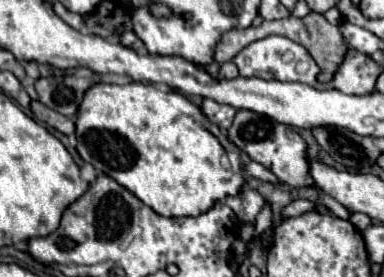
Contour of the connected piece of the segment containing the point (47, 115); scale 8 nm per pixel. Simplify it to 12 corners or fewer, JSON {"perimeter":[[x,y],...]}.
{"perimeter":[[32,100],[36,120],[62,134],[74,132],[74,120]]}

